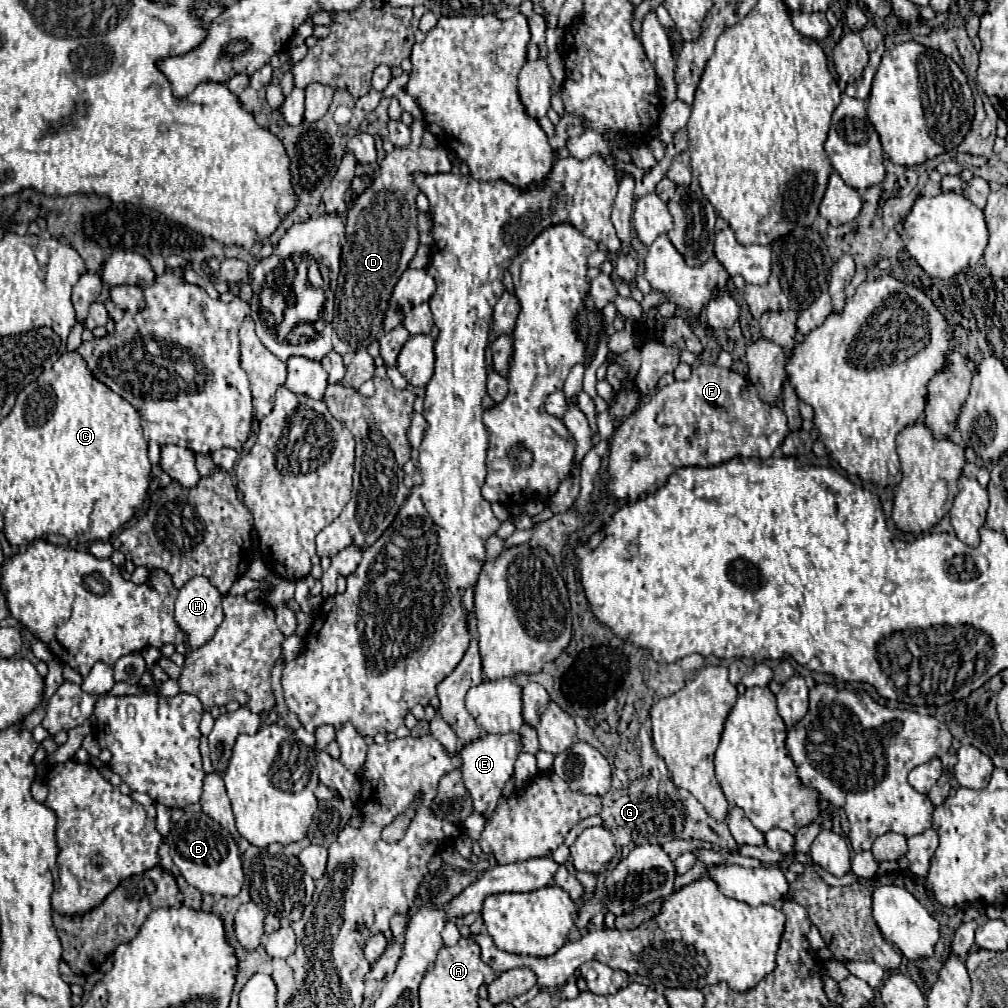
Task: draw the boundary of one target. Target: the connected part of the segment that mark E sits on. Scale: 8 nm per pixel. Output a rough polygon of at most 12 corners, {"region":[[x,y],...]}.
{"region":[[521,735],[461,749],[473,813],[491,815],[521,753]]}

